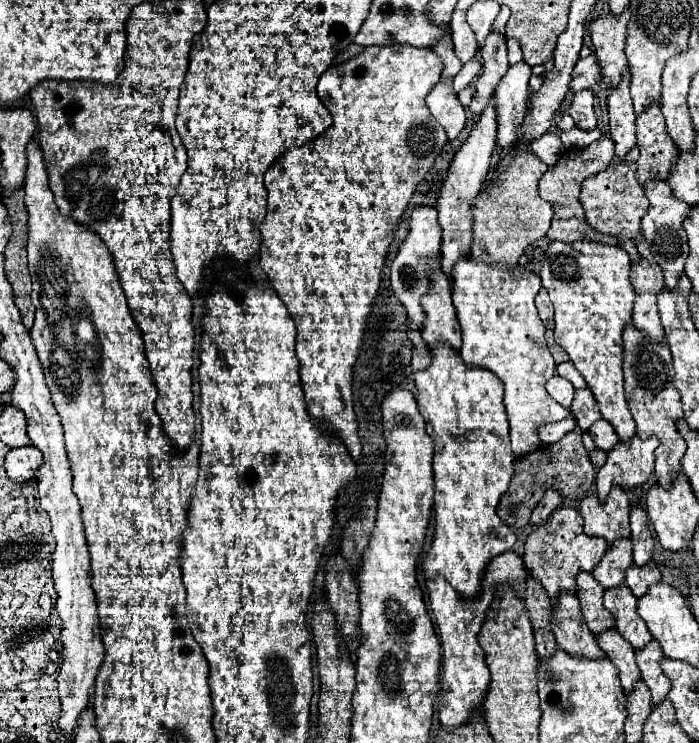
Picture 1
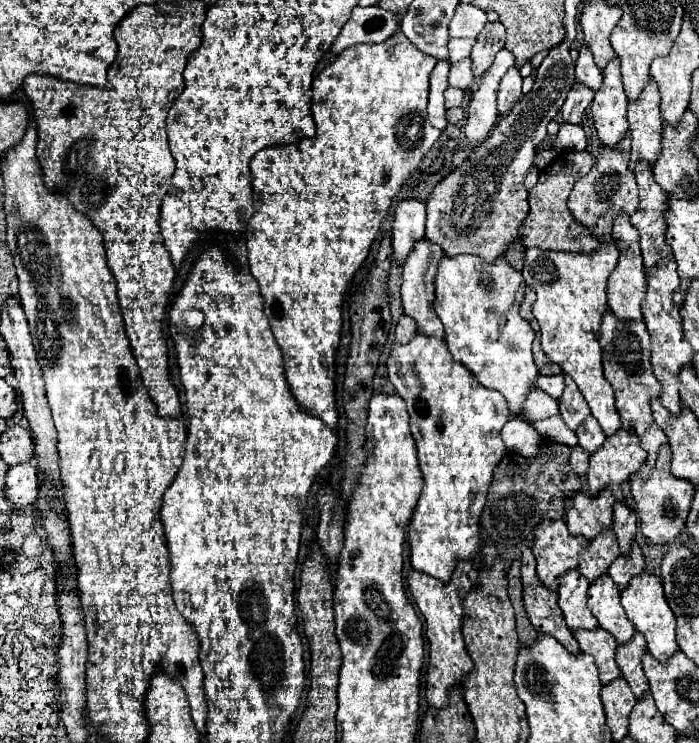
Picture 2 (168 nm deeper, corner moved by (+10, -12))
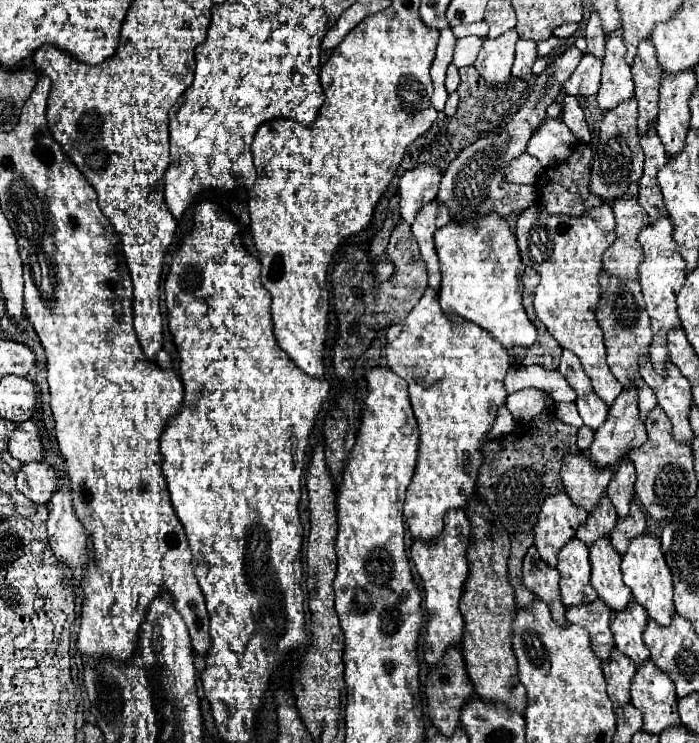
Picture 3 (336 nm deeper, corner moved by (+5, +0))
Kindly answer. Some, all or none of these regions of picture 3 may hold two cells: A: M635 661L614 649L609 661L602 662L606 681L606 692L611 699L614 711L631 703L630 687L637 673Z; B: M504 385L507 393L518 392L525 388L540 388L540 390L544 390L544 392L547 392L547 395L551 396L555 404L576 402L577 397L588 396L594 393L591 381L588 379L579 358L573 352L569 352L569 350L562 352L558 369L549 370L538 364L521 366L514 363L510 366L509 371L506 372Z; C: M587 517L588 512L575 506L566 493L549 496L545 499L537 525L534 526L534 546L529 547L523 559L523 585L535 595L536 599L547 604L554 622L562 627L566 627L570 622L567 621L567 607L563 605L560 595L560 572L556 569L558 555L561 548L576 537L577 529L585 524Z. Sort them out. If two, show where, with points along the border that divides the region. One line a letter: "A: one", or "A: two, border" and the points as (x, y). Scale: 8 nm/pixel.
A: one
B: two, border (558, 369), (568, 383), (577, 396)
C: two, border (534, 544), (540, 557), (548, 565), (555, 568)

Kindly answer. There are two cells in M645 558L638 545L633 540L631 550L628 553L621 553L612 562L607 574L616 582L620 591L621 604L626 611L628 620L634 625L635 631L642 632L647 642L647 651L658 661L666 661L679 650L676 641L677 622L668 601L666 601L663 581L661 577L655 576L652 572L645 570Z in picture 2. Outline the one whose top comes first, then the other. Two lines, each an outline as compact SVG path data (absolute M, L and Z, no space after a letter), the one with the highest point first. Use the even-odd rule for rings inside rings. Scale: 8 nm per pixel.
M633 540L631 550L628 553L621 553L612 562L607 570L607 574L616 582L617 588L621 591L628 586L630 579L645 570L645 558L638 545L638 541Z
M643 570L632 577L628 586L620 591L621 604L635 631L642 632L647 642L647 651L658 661L666 661L679 650L676 641L677 622L668 601L666 601L663 581L652 572Z

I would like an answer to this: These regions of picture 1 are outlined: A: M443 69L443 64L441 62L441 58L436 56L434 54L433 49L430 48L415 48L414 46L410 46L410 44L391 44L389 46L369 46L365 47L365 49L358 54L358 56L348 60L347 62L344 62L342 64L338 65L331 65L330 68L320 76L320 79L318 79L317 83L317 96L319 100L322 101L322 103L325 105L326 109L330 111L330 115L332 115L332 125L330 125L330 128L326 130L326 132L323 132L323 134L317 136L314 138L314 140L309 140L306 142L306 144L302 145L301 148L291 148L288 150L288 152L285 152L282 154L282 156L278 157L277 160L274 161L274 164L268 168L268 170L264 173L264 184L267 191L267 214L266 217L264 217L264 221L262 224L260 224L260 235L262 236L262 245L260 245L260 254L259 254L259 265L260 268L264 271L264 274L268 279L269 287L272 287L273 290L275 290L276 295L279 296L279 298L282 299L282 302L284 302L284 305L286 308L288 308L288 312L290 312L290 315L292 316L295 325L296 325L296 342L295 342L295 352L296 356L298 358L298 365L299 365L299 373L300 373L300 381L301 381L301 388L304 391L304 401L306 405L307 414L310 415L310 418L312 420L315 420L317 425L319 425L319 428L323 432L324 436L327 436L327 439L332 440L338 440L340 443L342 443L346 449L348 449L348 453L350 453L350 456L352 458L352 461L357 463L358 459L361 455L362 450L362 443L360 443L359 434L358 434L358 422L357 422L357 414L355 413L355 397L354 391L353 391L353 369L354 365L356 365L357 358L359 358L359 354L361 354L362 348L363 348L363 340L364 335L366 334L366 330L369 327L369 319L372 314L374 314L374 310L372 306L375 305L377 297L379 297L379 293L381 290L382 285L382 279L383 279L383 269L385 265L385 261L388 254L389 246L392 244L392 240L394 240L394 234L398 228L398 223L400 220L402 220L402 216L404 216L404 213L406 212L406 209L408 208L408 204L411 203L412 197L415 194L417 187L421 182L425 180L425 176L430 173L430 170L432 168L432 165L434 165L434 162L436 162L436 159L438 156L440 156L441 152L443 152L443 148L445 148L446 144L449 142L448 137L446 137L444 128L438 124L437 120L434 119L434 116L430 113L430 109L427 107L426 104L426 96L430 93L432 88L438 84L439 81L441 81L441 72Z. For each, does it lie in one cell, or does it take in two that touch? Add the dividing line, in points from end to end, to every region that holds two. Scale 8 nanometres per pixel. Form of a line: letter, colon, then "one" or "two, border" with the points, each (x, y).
A: one

